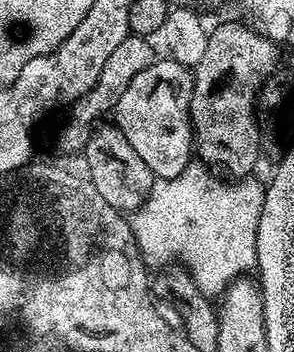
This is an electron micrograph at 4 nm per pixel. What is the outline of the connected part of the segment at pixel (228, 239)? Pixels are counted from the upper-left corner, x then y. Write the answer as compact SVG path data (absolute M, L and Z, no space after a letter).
M189 163L182 175L169 181L157 180L145 197L144 204L130 217L132 234L145 266L168 267L179 262L192 274L194 283L198 283L200 290L209 299L219 298L233 281L234 275L247 274L247 269L255 270L256 228L264 202L265 186L252 180L221 180L203 163Z

